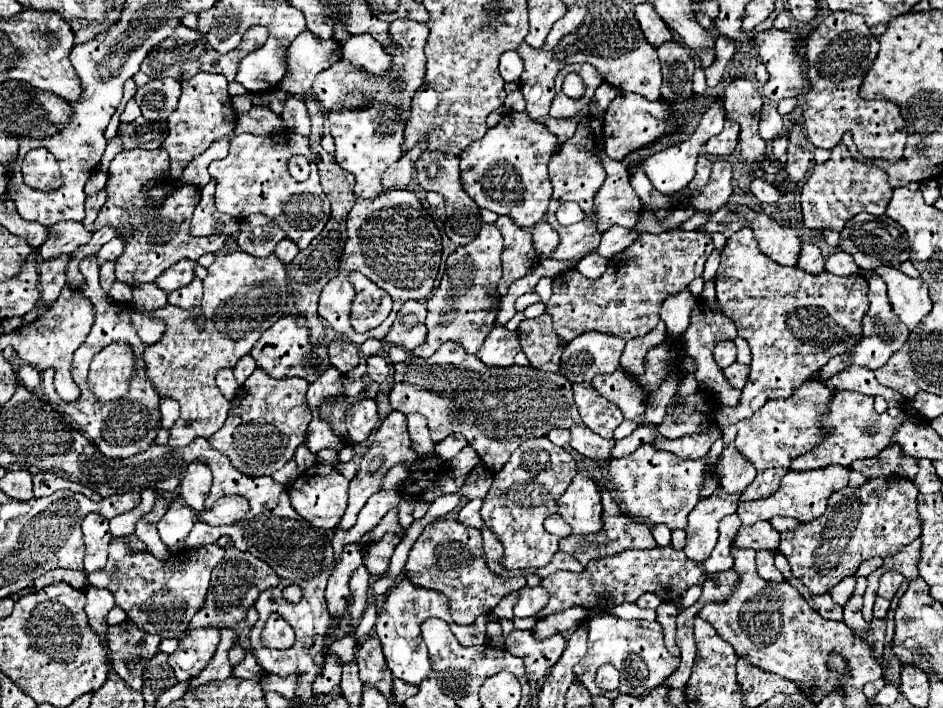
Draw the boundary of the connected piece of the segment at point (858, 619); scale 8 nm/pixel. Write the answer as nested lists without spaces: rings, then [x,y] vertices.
[[[856,576],[856,590],[852,598],[844,604],[844,624],[850,626],[854,632],[862,634],[868,628],[868,622],[862,618],[862,598],[866,590],[866,578]]]

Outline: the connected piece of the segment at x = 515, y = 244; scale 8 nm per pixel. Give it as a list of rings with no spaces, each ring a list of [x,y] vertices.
[[[500,216],[496,220],[498,230],[504,238],[504,250],[502,250],[502,278],[498,284],[500,296],[508,292],[508,286],[516,282],[518,278],[526,276],[530,268],[538,262],[538,254],[532,246],[532,234],[520,226],[508,216]]]

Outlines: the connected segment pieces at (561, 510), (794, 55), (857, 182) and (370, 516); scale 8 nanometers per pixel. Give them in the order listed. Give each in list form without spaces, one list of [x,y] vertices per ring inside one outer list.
[[[578,472],[558,502],[558,514],[572,526],[574,534],[596,534],[602,530],[602,504],[594,478]]]
[[[770,28],[764,32],[756,32],[754,34],[754,44],[758,48],[760,60],[762,64],[768,68],[770,72],[770,80],[762,86],[762,96],[766,96],[770,102],[772,98],[792,98],[792,96],[800,96],[802,90],[806,88],[806,80],[804,80],[804,60],[800,56],[798,50],[798,42],[790,32],[778,30],[778,28]]]
[[[840,142],[832,148],[832,156],[824,164],[816,164],[802,184],[800,204],[804,226],[810,230],[834,230],[840,232],[844,224],[860,212],[868,212],[872,216],[882,216],[888,202],[892,198],[892,186],[888,184],[888,174],[878,166],[860,164],[848,152],[848,148]]]
[[[382,490],[382,492],[374,494],[374,496],[366,502],[366,506],[364,506],[362,512],[358,514],[358,522],[356,522],[356,526],[354,526],[352,530],[344,532],[344,530],[336,528],[334,538],[332,538],[334,556],[336,556],[336,562],[334,562],[334,564],[340,562],[340,552],[342,552],[344,544],[356,544],[356,542],[360,542],[360,538],[362,538],[366,532],[370,532],[370,530],[384,518],[384,514],[386,514],[390,508],[398,506],[398,502],[400,502],[400,494],[398,494],[396,490],[388,490],[388,492]]]

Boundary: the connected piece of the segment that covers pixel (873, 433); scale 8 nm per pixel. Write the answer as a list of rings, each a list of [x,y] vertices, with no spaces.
[[[850,390],[836,392],[832,396],[828,414],[824,414],[824,426],[828,428],[828,438],[824,438],[816,450],[800,458],[794,458],[790,470],[804,472],[804,470],[826,468],[832,464],[840,464],[848,468],[854,460],[874,458],[878,452],[882,452],[890,444],[890,438],[894,436],[894,432],[900,428],[902,422],[904,422],[904,414],[900,408],[890,408],[884,414],[876,414],[876,410],[872,408],[872,396],[850,392]]]

